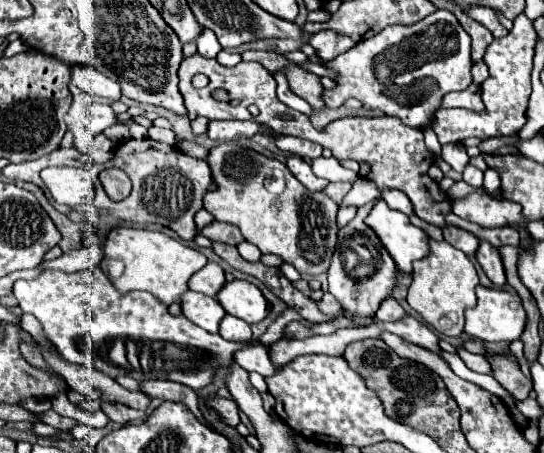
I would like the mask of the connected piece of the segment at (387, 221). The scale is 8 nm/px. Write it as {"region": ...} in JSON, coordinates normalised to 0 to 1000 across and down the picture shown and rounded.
{"region":[[[704,442],[678,468],[675,494],[693,512],[733,600],[756,600],[759,574],[789,565],[789,521],[774,503],[759,499],[748,472],[719,464]]]}

